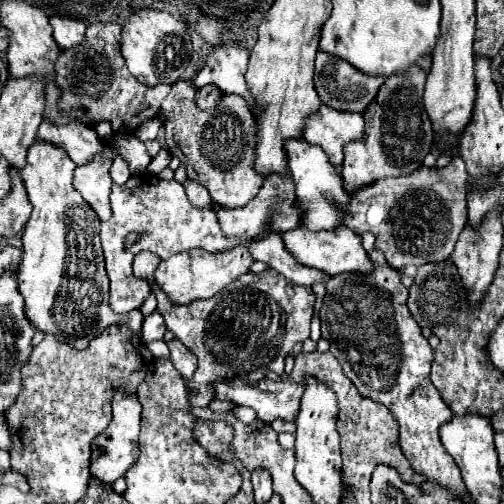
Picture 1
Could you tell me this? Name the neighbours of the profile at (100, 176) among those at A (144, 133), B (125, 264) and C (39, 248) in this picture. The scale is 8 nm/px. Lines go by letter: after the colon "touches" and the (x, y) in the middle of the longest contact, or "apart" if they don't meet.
A: apart
B: touches (110, 205)
C: touches (83, 197)

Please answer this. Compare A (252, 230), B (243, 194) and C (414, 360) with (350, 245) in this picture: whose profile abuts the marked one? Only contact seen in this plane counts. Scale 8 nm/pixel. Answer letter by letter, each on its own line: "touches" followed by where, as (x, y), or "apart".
A: touches (290, 230)
B: apart
C: touches (359, 273)

